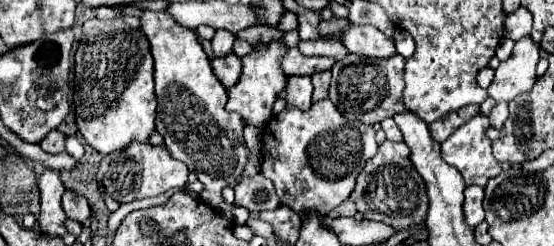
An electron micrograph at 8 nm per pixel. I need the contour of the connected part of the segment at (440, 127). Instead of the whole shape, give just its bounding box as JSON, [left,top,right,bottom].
[428,105,480,143]

